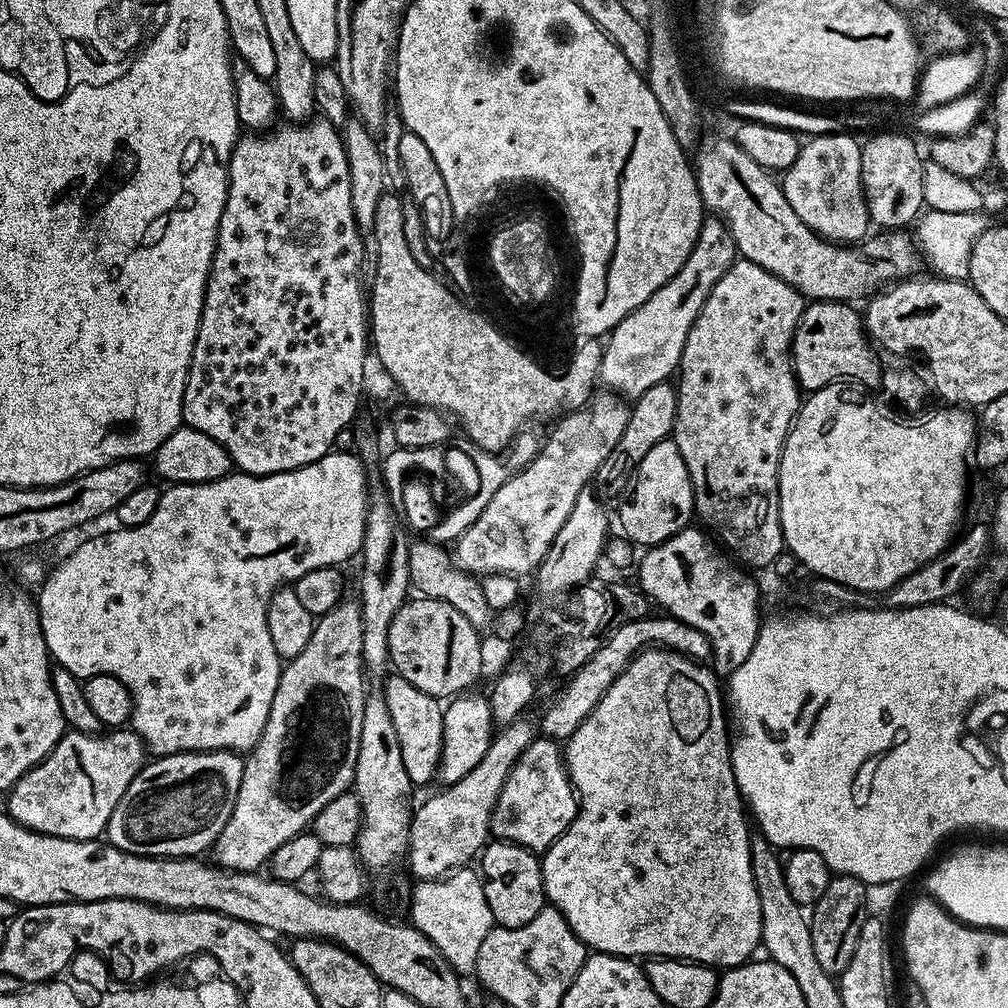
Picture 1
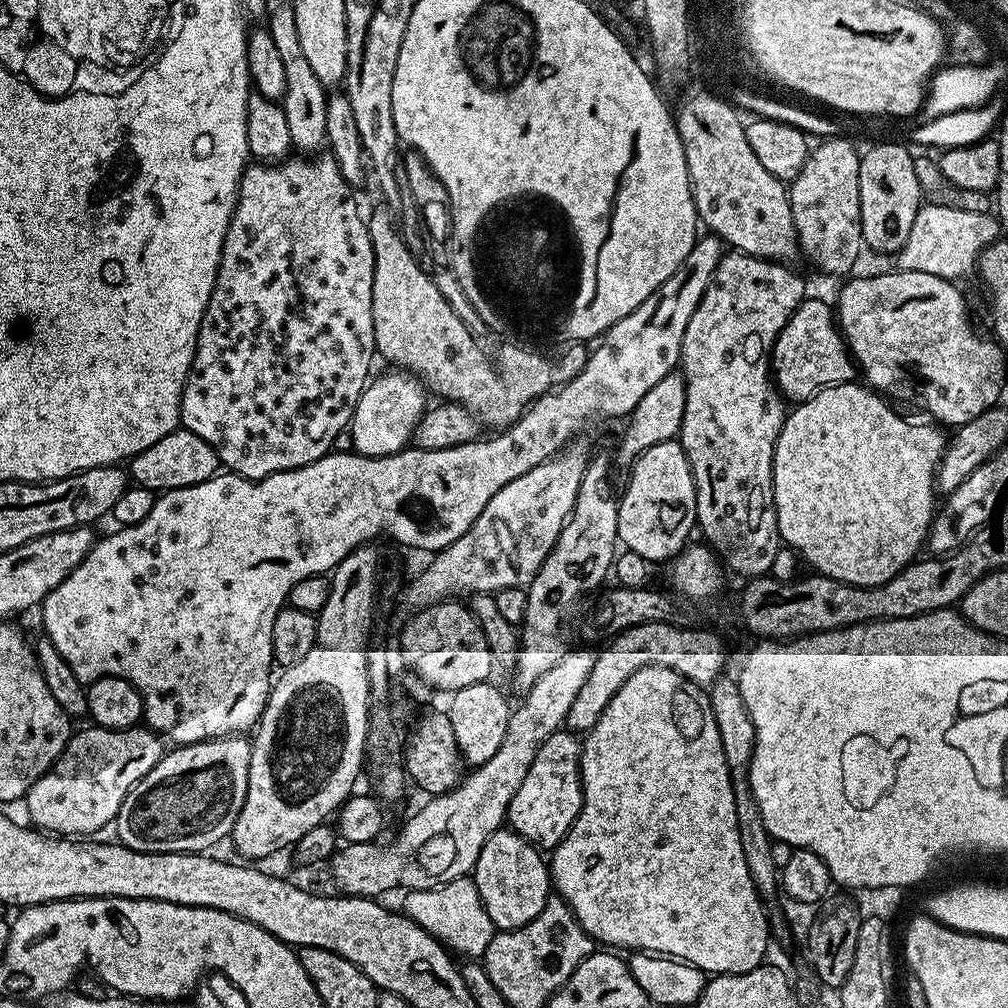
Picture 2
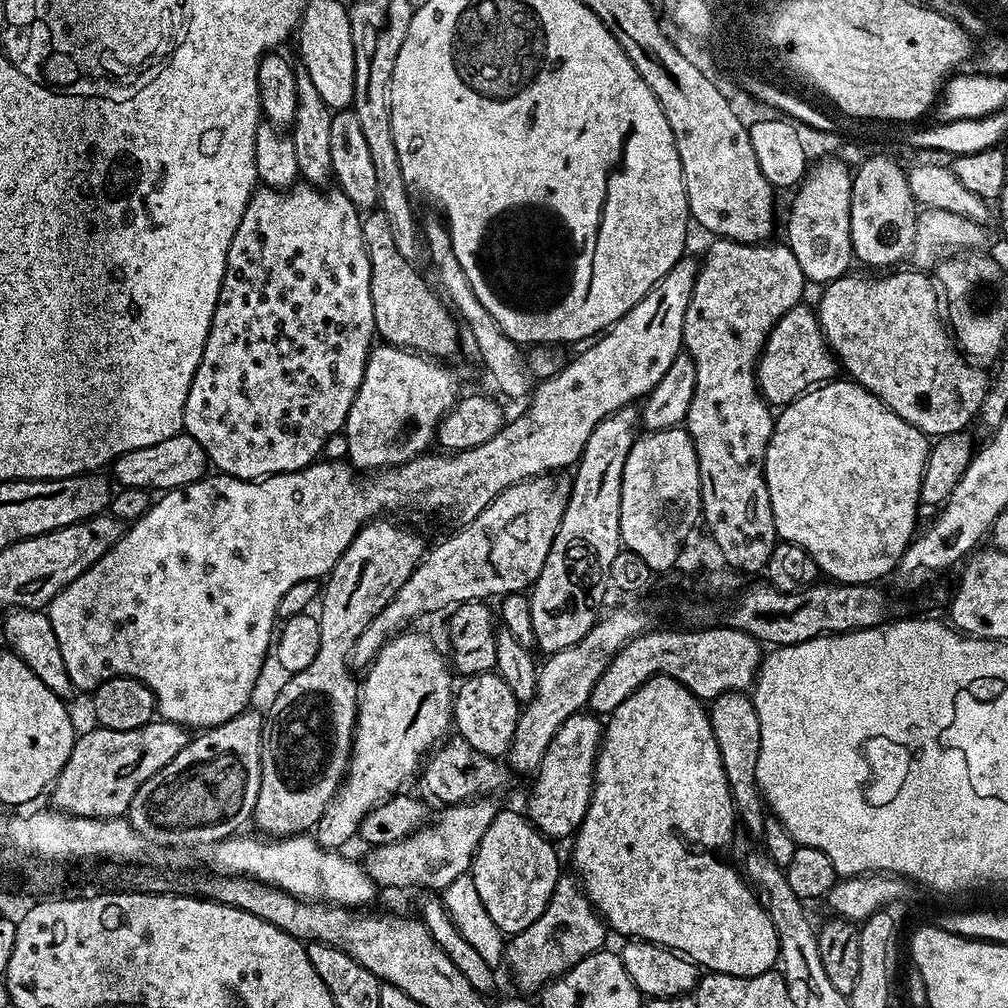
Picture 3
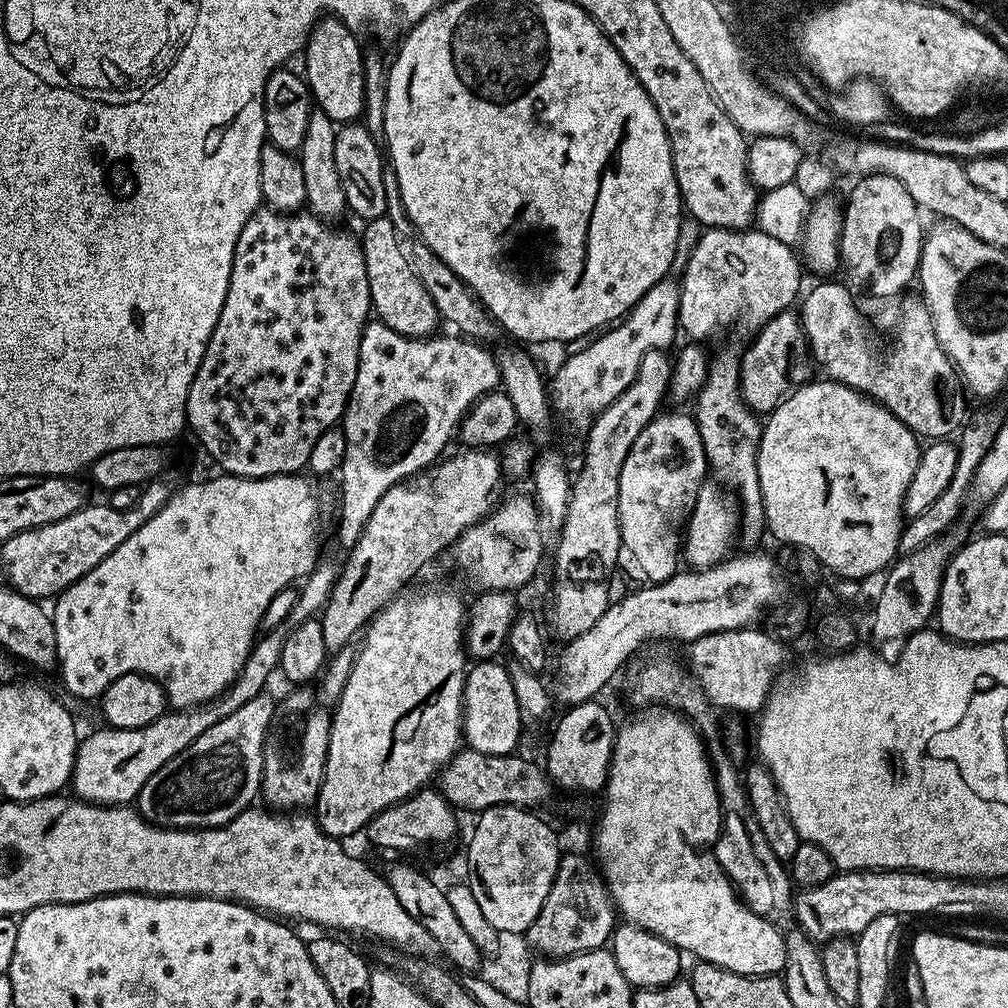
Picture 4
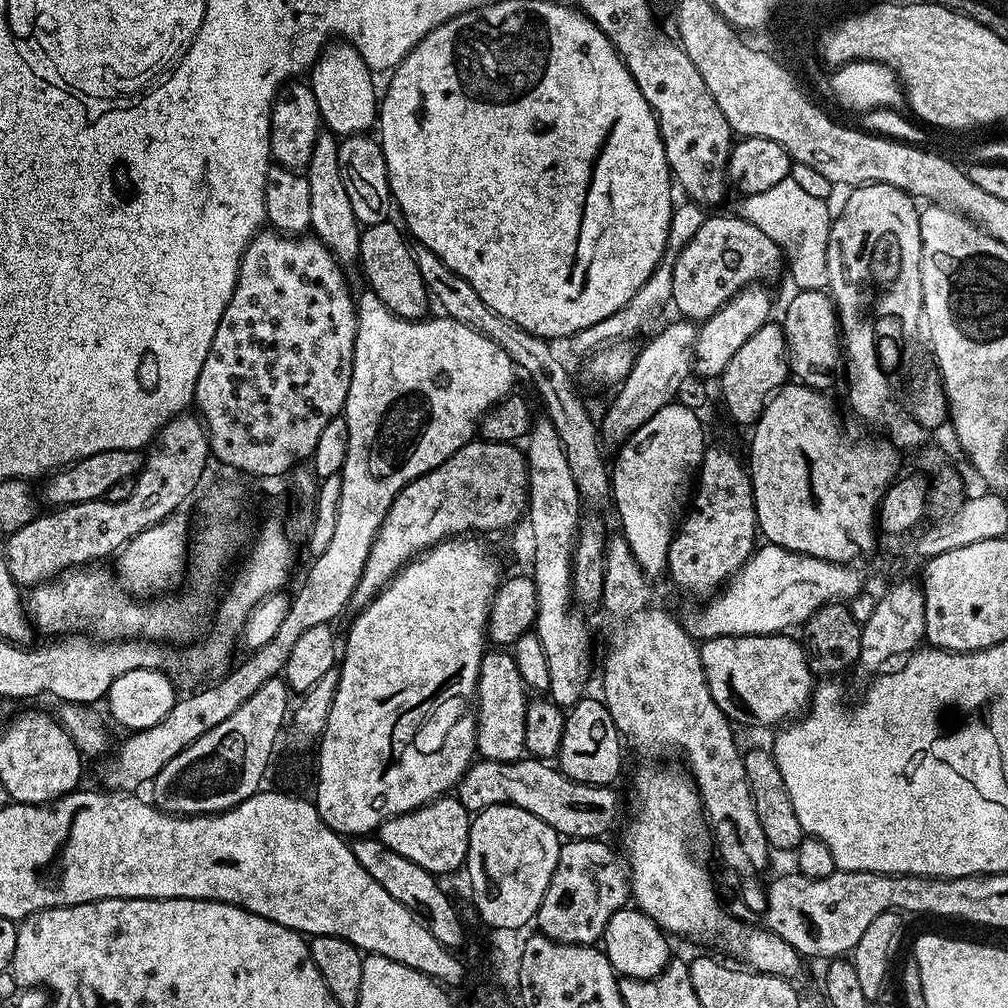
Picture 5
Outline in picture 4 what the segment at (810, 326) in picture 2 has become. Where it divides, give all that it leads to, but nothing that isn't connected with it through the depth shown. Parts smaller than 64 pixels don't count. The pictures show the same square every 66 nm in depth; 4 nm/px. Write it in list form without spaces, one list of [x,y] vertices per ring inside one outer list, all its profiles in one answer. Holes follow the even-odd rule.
[[[795,311],[778,313],[751,340],[750,346],[740,356],[740,394],[753,412],[767,414],[777,407],[792,387],[797,388],[811,379],[812,362],[799,315]]]

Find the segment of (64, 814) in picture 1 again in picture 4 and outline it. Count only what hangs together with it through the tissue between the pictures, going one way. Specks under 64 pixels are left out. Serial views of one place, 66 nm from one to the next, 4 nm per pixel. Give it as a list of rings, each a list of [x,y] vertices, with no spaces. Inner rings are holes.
[[[317,563],[311,574],[299,585],[294,610],[290,610],[286,623],[276,628],[267,629],[257,639],[240,677],[215,700],[207,704],[199,704],[196,708],[182,708],[179,710],[165,711],[154,722],[141,728],[113,728],[100,726],[97,732],[92,732],[88,737],[79,741],[76,749],[76,761],[72,771],[70,788],[79,799],[88,801],[89,804],[107,804],[109,806],[128,806],[139,797],[142,786],[170,758],[182,754],[186,746],[190,746],[210,726],[214,726],[222,718],[234,714],[246,702],[265,691],[268,679],[279,669],[282,658],[282,646],[286,646],[290,629],[296,628],[302,622],[313,619],[317,614],[323,613],[326,602],[336,585],[338,575],[337,565]]]

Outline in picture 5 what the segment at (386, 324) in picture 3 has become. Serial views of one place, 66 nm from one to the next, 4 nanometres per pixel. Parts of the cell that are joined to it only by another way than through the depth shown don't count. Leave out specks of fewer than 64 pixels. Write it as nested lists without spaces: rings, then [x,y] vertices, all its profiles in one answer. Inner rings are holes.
[[[386,219],[377,224],[369,224],[361,231],[358,264],[359,267],[364,267],[367,287],[391,312],[407,320],[423,320],[429,315],[428,287],[414,266],[412,249],[405,233],[399,227],[396,229],[392,223],[391,219]]]

